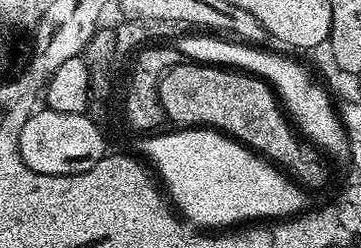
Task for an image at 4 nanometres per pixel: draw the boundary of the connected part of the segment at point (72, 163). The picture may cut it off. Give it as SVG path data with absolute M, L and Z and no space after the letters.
M39 109L28 115L27 120L21 125L19 152L25 165L42 175L85 173L93 169L93 165L97 165L97 161L101 161L109 151L98 126L100 127L100 124L87 113L78 115Z

